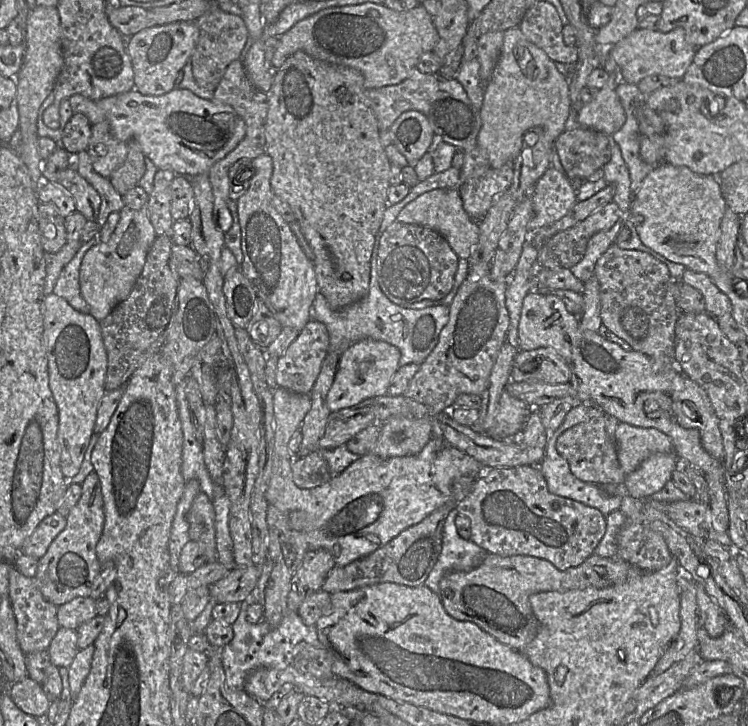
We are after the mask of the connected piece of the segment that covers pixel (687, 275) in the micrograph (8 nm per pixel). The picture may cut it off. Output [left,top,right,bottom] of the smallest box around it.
[681,268,732,319]

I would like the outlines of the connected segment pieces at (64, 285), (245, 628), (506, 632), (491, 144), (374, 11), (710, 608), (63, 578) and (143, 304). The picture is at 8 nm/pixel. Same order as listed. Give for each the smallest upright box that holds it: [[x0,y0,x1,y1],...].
[[53,234,100,314],[221,586,324,690],[439,553,653,651],[477,27,571,168],[272,2,439,89],[696,585,730,636],[34,473,105,606],[99,235,181,392]]

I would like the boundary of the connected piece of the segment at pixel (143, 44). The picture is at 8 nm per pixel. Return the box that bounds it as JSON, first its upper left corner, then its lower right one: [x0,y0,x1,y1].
[125,21,199,96]

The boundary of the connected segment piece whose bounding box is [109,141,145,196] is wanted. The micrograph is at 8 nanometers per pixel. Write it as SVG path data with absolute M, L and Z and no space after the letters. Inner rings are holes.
M129 141L127 144L127 157L124 163L112 172L109 177L113 188L121 196L128 190L138 186L145 173L145 156L137 143Z

